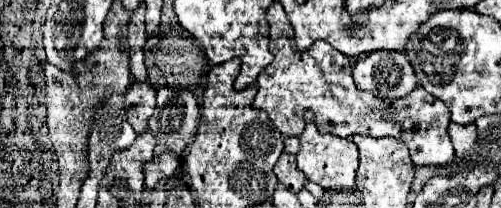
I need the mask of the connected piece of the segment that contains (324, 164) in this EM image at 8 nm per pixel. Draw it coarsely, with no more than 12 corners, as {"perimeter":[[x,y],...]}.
{"perimeter":[[312,112],[298,168],[322,188],[354,188],[358,148],[320,134]]}

